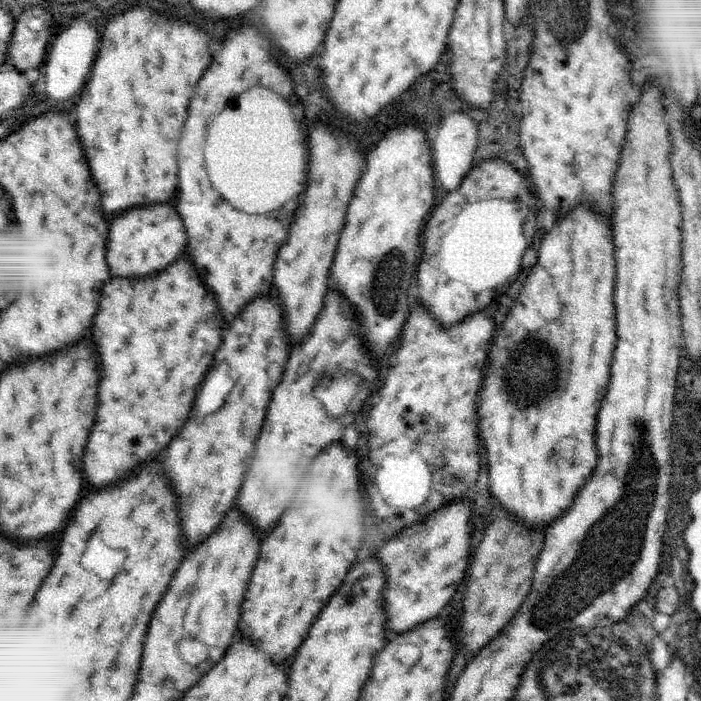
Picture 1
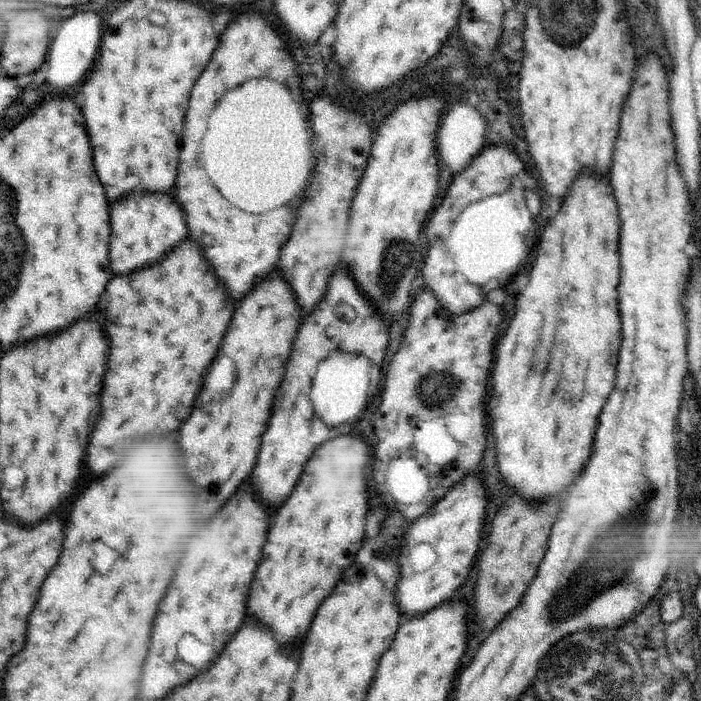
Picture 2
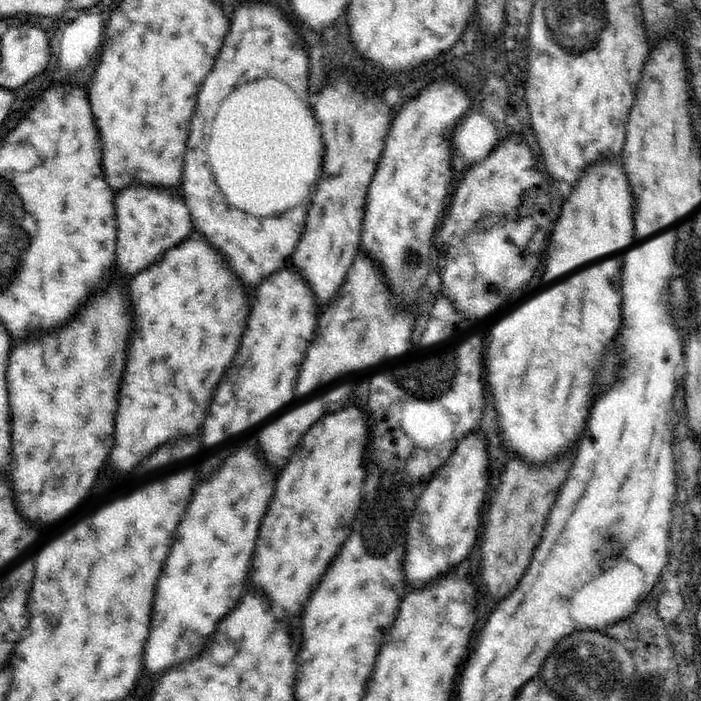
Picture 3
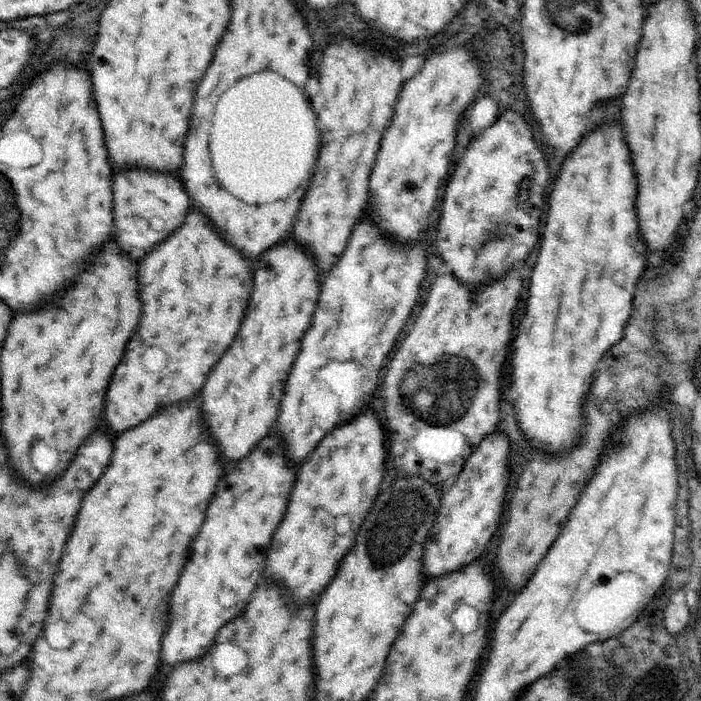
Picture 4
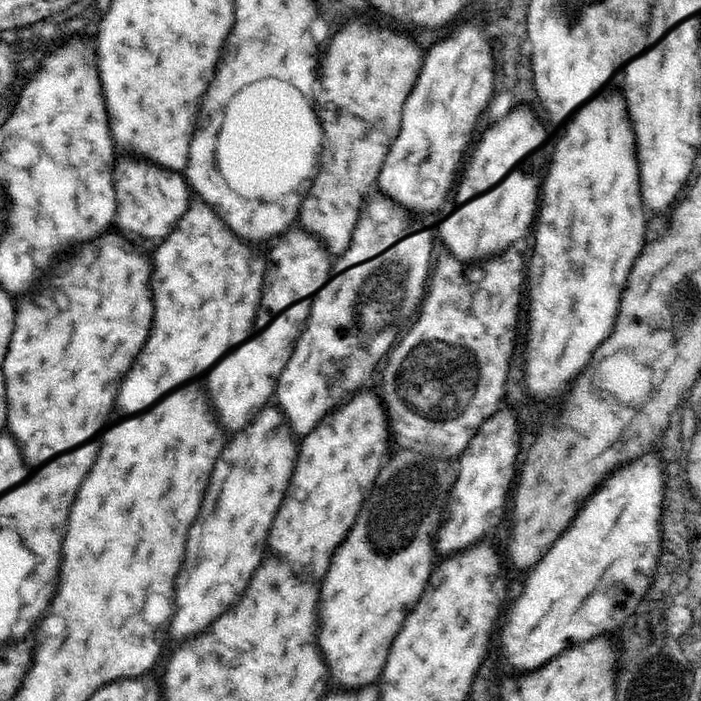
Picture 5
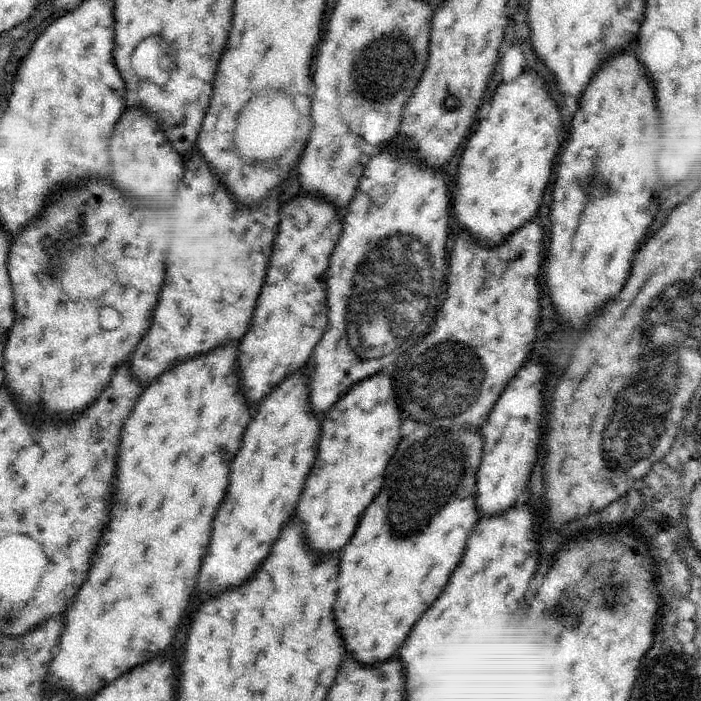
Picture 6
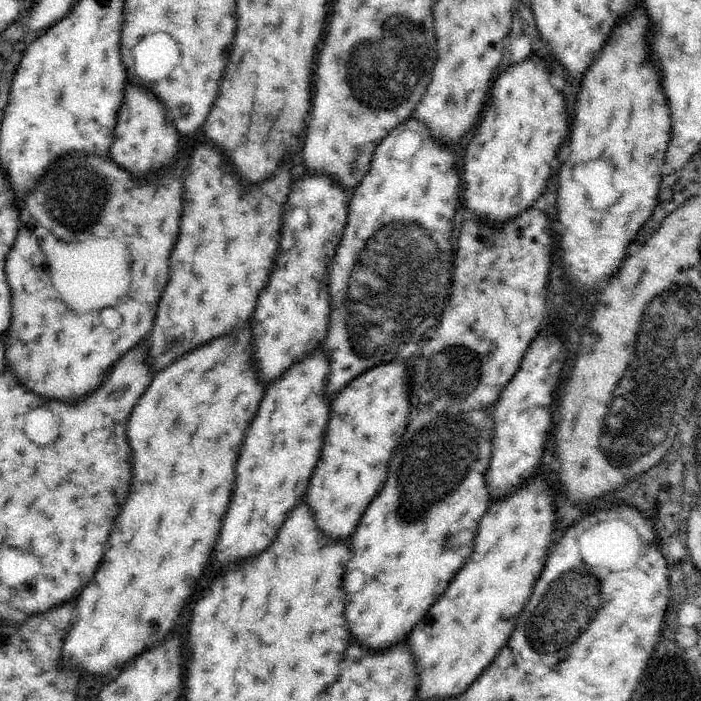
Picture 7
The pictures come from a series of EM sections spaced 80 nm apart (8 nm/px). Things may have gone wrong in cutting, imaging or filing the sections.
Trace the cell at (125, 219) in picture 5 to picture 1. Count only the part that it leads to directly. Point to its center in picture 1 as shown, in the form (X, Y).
(142, 242)

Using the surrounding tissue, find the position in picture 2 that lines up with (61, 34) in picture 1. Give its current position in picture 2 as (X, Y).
(61, 34)

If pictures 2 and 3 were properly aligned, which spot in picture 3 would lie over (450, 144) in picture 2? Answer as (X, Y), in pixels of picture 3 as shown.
(456, 154)

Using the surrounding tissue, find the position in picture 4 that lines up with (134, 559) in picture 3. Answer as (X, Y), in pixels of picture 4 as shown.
(143, 575)

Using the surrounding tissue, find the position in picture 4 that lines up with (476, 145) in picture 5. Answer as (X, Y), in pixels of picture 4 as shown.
(470, 137)

